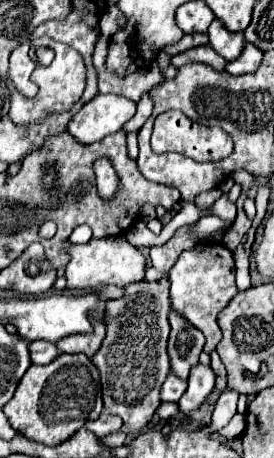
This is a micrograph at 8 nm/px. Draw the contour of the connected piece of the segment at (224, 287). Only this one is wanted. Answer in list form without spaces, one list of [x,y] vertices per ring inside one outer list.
[[[201,243],[195,249],[183,251],[169,271],[169,283],[171,283],[171,307],[183,313],[191,325],[201,329],[211,353],[221,341],[217,315],[237,293],[231,251],[221,243]]]

